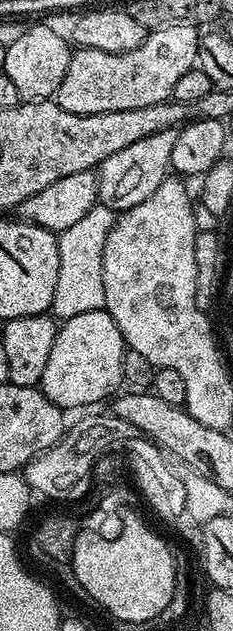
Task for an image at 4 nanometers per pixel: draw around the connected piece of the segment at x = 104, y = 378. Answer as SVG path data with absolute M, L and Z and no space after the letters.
M105 310L79 313L79 317L64 320L58 326L55 345L47 357L39 390L62 409L89 407L118 394L123 383L123 361L127 344L119 325Z

